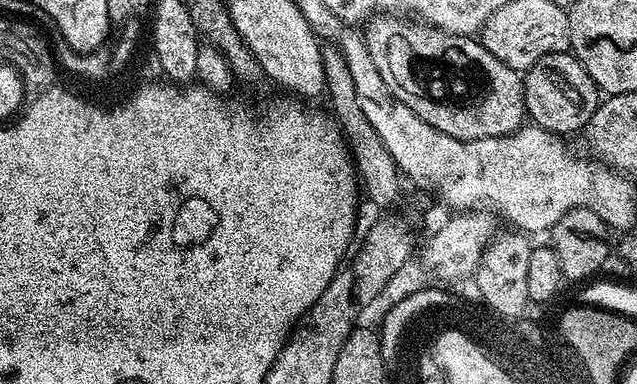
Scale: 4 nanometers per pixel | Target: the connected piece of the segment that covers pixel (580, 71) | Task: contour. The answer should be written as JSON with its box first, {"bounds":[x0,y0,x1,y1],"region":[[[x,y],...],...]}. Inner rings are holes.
{"bounds":[522,52,601,136],"region":[[[571,52],[548,55],[522,75],[522,83],[526,117],[542,130],[560,136],[568,136],[567,134],[581,129],[582,126],[584,129],[597,112],[601,101],[601,91],[593,76],[585,72],[583,65]]]}

